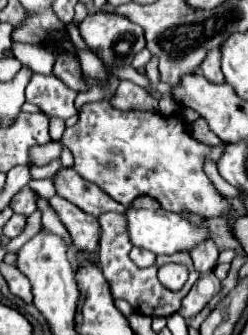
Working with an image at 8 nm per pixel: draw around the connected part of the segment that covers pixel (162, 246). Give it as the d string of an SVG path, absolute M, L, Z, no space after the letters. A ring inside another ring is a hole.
M128 207L124 215L126 215L126 229L128 229L130 243L134 247L148 249L154 255L170 255L170 253L178 253L182 249L190 251L198 241L202 241L202 237L208 237L206 225L194 227L186 219L182 219L180 215L164 211L164 209L134 209L134 207Z

